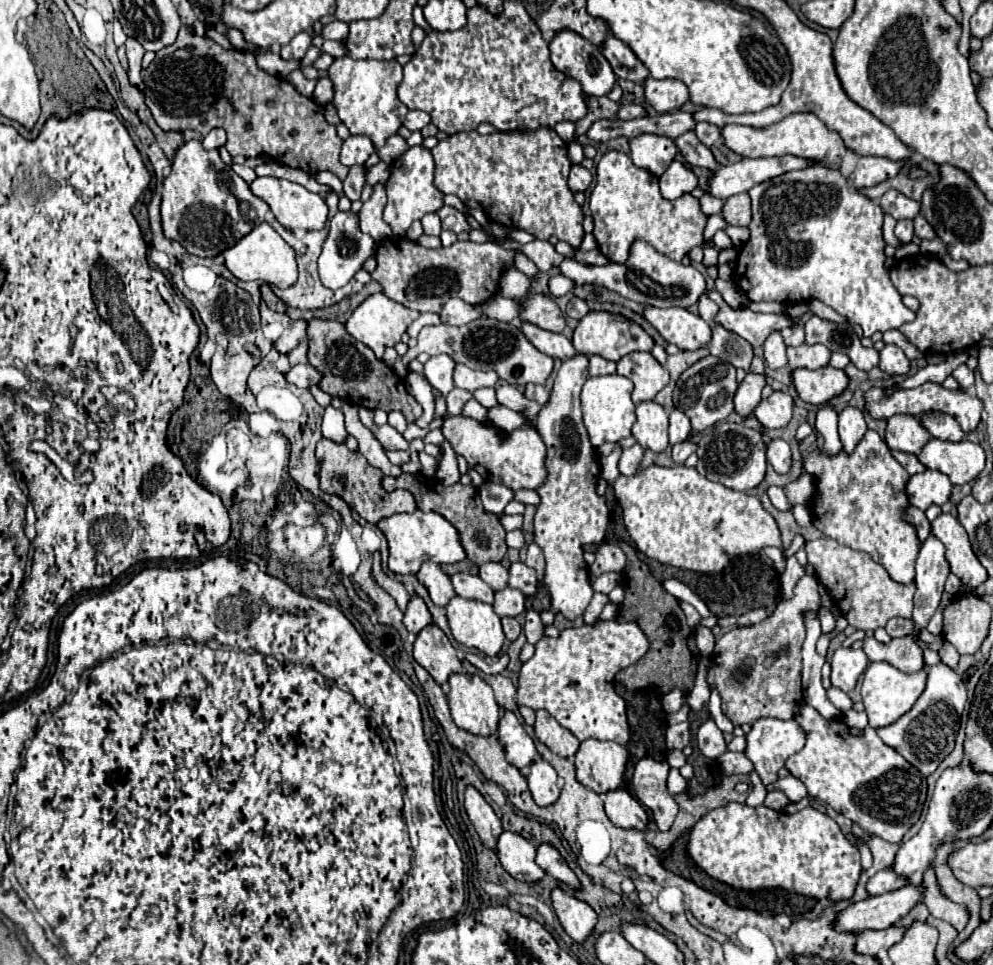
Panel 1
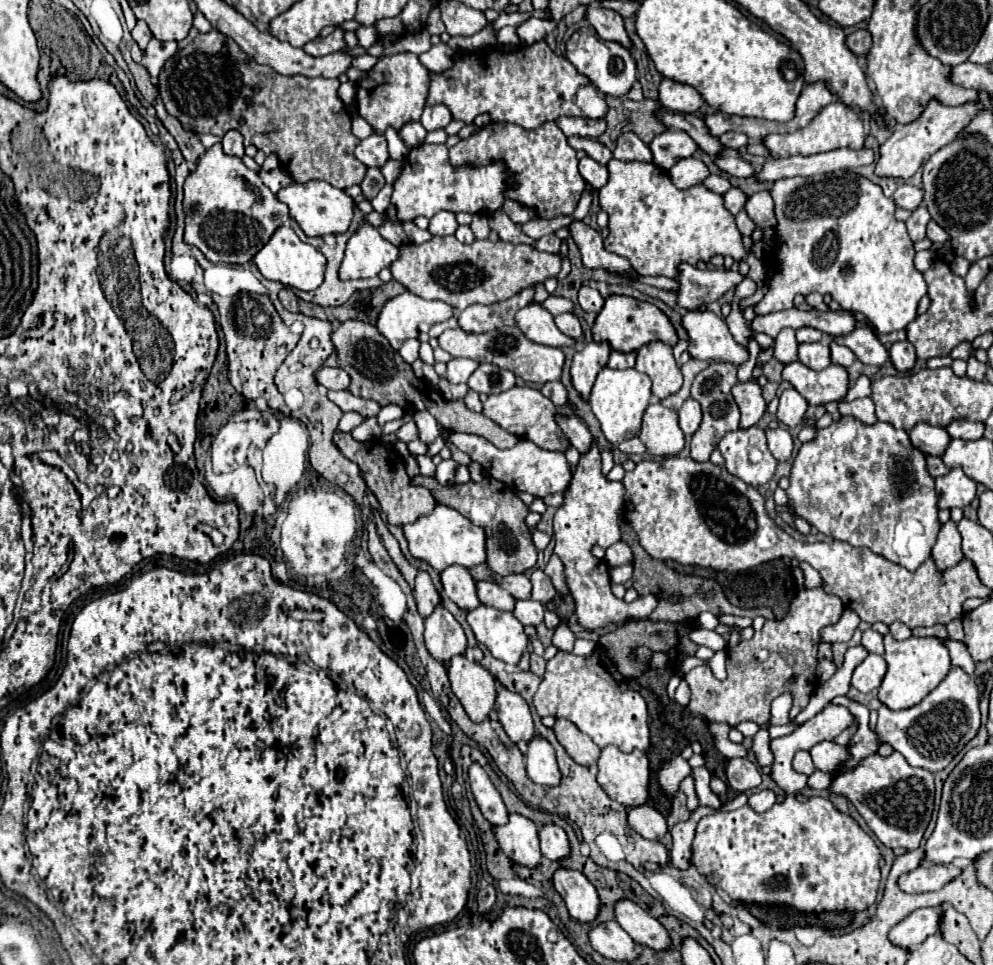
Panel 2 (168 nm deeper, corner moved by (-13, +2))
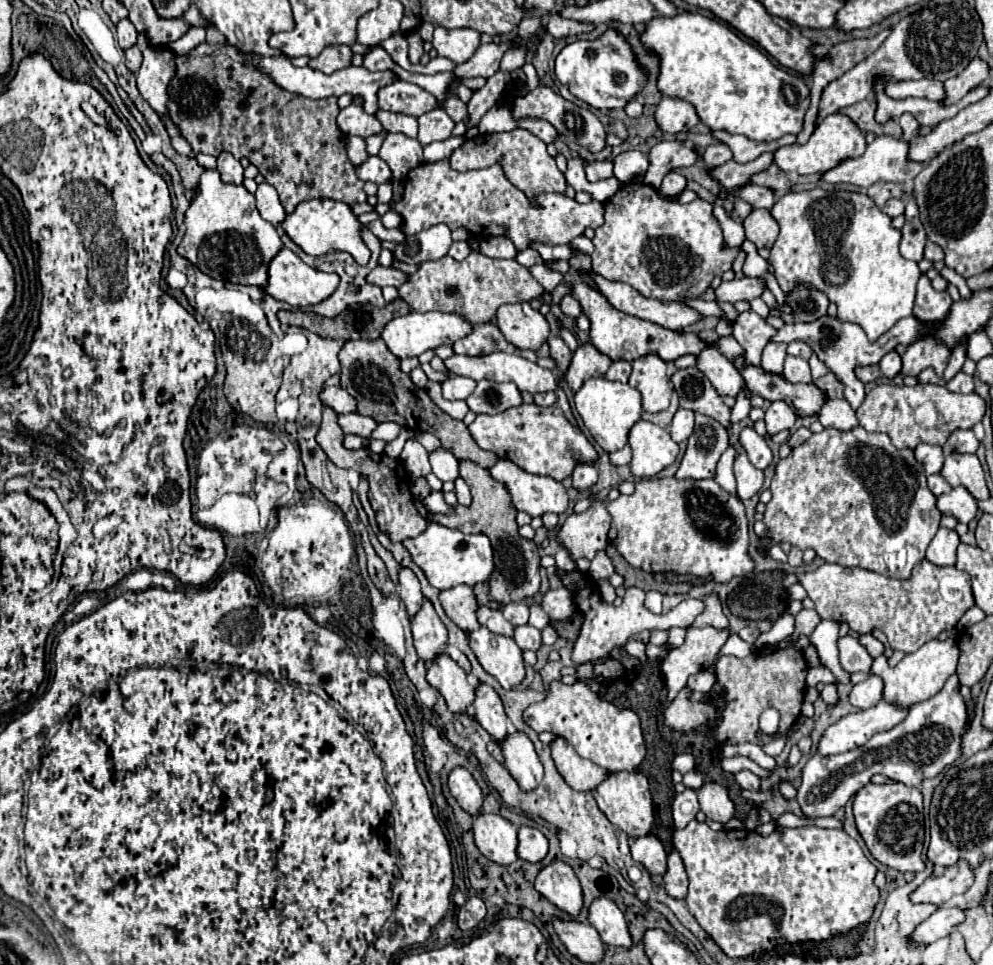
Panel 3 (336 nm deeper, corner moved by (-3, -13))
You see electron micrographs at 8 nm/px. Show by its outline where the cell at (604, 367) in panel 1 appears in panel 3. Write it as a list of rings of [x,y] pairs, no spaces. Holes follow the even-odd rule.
[[[616,361],[616,363],[612,363],[612,367],[608,369],[608,373],[606,373],[604,377],[606,377],[606,379],[610,379],[610,381],[628,383],[630,371],[632,371],[632,365],[630,365],[630,361]]]

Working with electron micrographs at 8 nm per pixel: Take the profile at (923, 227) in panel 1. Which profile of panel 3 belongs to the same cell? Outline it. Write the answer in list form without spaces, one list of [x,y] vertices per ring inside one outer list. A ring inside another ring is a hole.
[[[928,241],[928,243],[926,243],[926,251],[924,251],[924,259],[930,259],[930,261],[942,261],[942,259],[944,259],[942,247],[938,247],[936,243]]]

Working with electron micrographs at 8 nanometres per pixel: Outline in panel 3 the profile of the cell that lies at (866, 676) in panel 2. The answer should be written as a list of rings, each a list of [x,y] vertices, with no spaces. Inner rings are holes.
[[[870,675],[866,681],[854,685],[850,693],[850,703],[858,709],[870,709],[882,701],[884,683],[878,675]]]

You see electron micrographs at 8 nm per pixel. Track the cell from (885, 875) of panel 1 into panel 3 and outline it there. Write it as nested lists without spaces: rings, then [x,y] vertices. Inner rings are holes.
[[[960,859],[952,867],[944,867],[942,871],[934,873],[930,879],[926,879],[912,895],[916,903],[934,903],[944,905],[954,895],[962,895],[968,891],[968,887],[974,883],[974,871],[968,865],[968,861]]]

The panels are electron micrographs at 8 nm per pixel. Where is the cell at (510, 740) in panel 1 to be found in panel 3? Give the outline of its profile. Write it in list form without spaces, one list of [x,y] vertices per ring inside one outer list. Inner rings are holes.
[[[480,683],[476,687],[474,695],[476,697],[472,701],[472,713],[474,713],[476,721],[500,743],[508,733],[508,725],[506,725],[508,719],[506,719],[498,693],[490,685]]]

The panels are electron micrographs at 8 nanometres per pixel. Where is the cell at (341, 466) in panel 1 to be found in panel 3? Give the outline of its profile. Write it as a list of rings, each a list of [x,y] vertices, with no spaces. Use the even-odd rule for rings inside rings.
[[[324,407],[324,419],[316,437],[318,445],[326,451],[330,461],[338,467],[344,469],[356,469],[360,475],[366,475],[370,481],[370,503],[372,509],[376,511],[376,521],[380,531],[388,533],[392,541],[404,541],[408,537],[416,537],[426,529],[426,519],[420,515],[420,511],[414,505],[414,495],[410,493],[410,477],[406,475],[406,469],[400,459],[390,459],[388,455],[376,455],[370,449],[360,449],[360,451],[348,451],[344,447],[344,433],[338,425],[338,413],[332,407]]]

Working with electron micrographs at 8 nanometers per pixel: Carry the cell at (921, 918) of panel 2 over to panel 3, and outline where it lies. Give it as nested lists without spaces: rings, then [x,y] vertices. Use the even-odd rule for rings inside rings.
[[[940,907],[914,931],[914,943],[932,943],[942,937],[948,937],[962,921],[964,909],[960,907]]]

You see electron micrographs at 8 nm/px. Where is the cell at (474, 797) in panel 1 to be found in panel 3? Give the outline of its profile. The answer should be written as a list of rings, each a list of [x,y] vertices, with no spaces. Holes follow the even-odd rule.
[[[454,767],[448,775],[448,787],[458,805],[472,817],[480,813],[482,791],[466,767]]]

